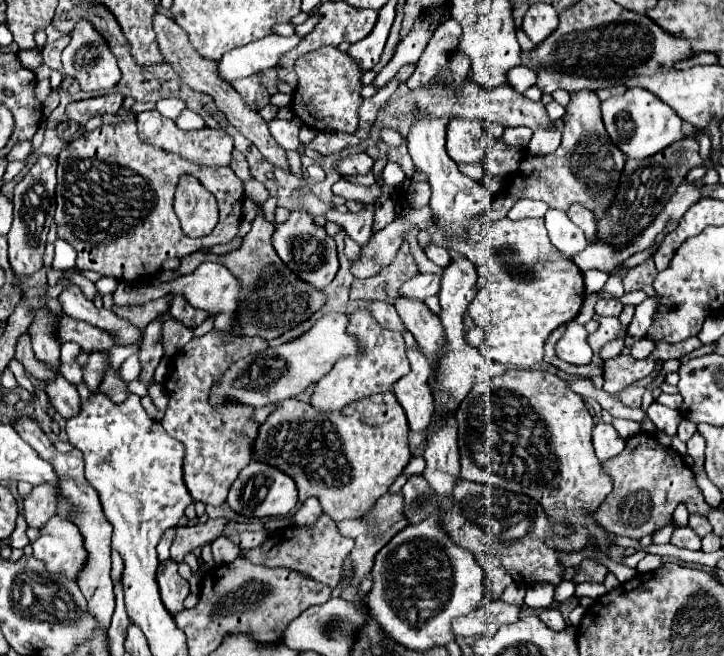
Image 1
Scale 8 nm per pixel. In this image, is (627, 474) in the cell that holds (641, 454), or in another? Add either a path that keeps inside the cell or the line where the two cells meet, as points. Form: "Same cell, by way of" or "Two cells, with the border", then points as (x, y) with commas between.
Same cell, by way of (641, 471)

